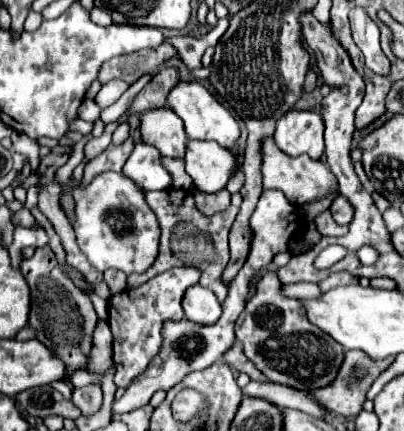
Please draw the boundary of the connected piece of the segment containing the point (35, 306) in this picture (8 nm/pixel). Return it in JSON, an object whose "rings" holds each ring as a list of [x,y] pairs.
{"rings":[[[50,246],[44,248],[36,248],[32,258],[22,260],[22,268],[20,268],[22,276],[26,278],[28,286],[30,286],[30,322],[28,326],[36,330],[36,338],[52,352],[56,354],[64,366],[68,368],[64,382],[68,382],[68,378],[72,376],[72,372],[76,370],[84,370],[88,364],[88,352],[92,350],[92,334],[94,328],[98,324],[98,316],[94,310],[92,300],[74,286],[74,282],[60,270],[54,252],[50,250]]]}

